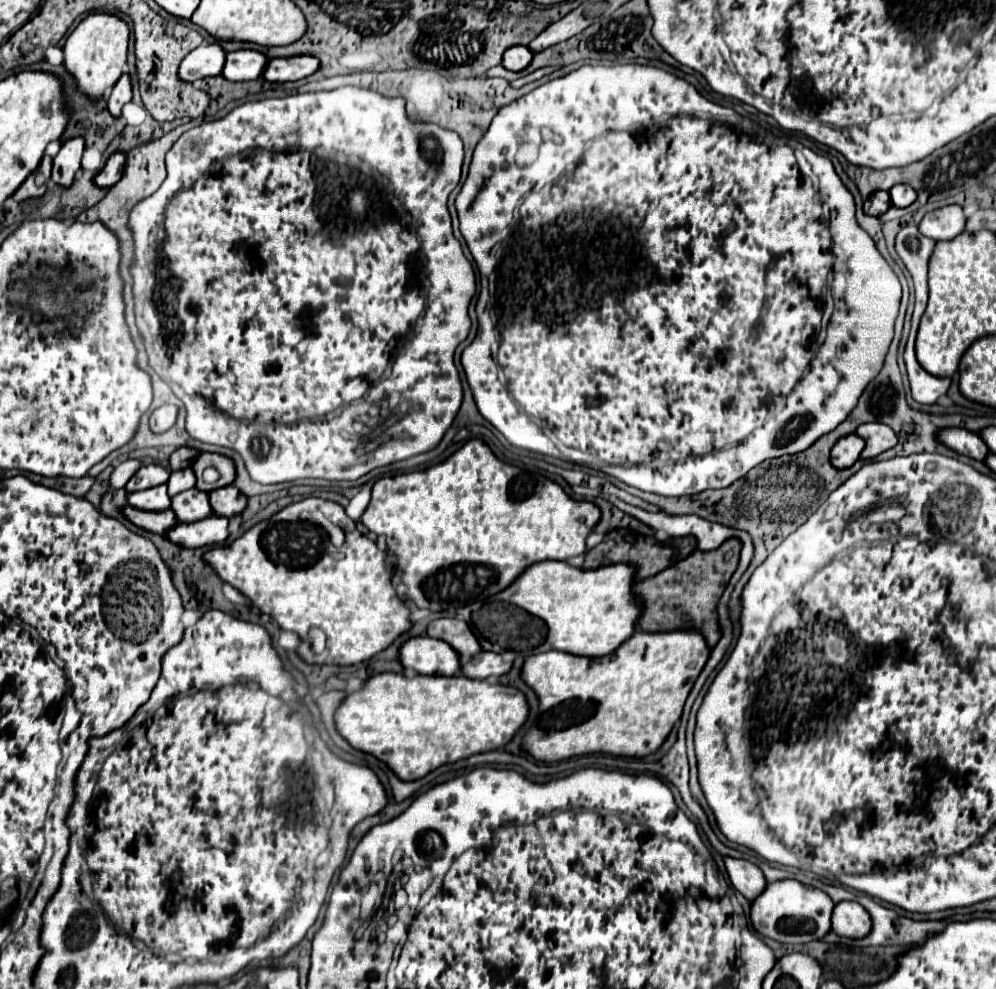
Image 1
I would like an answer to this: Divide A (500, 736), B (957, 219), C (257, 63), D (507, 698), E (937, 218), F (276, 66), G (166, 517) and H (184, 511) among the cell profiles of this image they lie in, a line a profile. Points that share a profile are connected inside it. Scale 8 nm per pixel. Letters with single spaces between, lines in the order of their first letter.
A D
B E
C
F
G
H

